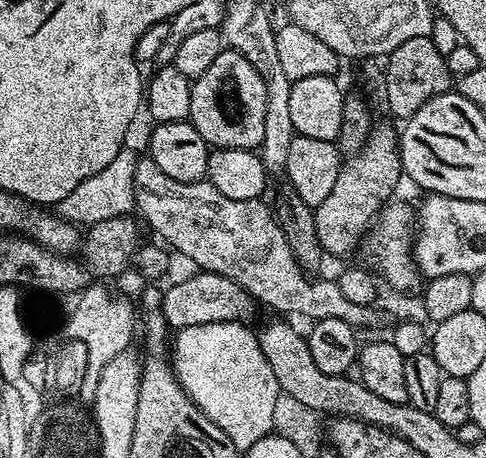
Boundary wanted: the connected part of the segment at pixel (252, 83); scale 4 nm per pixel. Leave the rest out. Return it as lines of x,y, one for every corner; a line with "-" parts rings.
222,50
206,70
192,80
188,120
213,149
259,149
266,130
266,82
242,54

